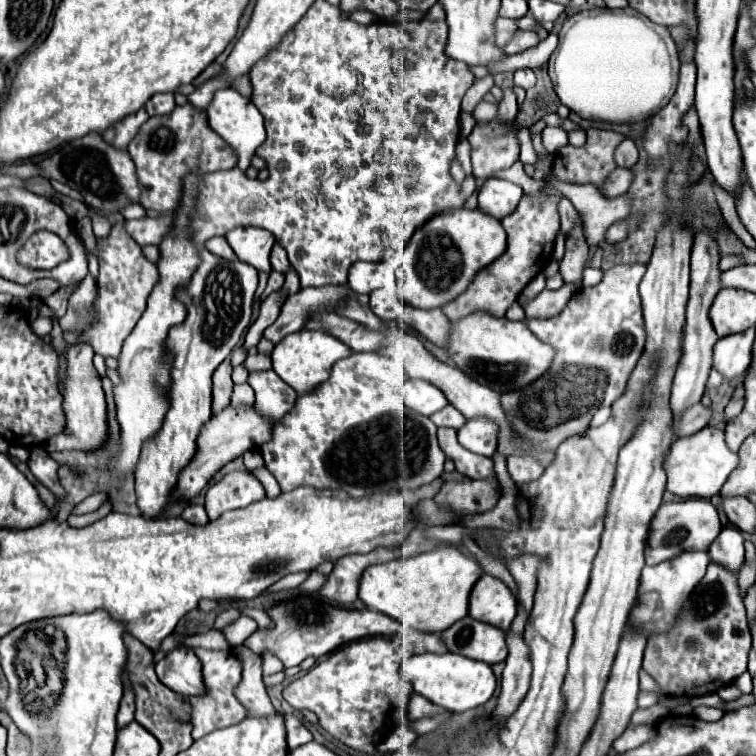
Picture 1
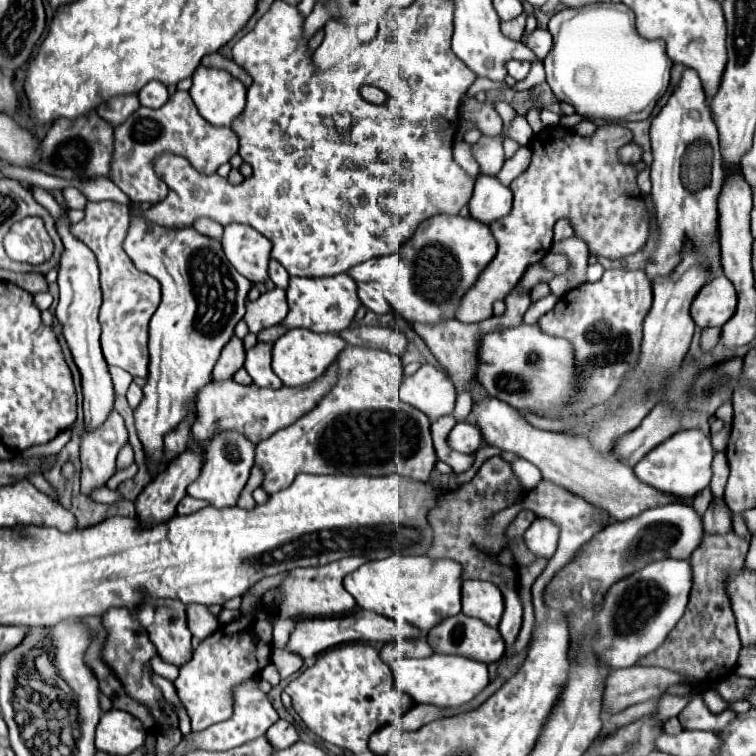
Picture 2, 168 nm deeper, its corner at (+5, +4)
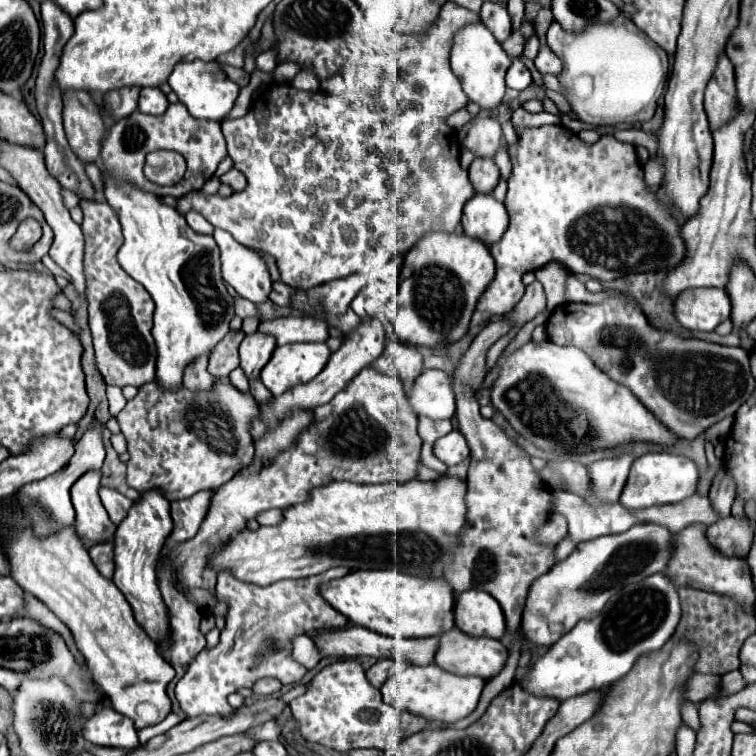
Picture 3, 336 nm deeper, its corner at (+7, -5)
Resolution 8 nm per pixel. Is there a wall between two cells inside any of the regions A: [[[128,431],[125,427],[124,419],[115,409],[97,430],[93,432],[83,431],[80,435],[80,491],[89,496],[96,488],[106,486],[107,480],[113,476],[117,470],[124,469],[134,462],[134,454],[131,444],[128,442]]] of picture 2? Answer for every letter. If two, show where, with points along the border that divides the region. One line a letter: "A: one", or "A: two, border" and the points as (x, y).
A: two, border (127, 441), (118, 450), (115, 459), (115, 467), (117, 469)

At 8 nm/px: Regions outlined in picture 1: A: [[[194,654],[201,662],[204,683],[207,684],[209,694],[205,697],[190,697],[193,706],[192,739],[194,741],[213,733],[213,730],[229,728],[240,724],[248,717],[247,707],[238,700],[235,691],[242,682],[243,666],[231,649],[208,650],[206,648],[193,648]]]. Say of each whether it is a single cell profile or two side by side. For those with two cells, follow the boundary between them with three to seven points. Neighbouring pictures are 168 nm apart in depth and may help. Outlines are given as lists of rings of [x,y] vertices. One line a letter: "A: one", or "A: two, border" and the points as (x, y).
A: one

